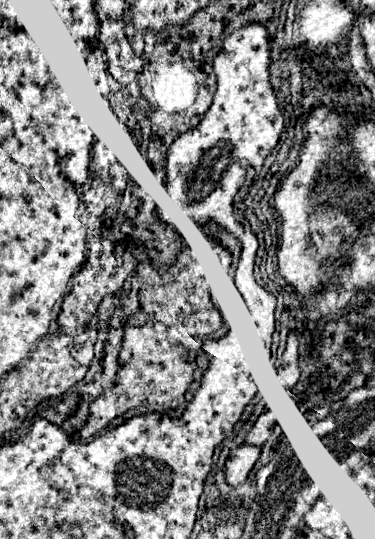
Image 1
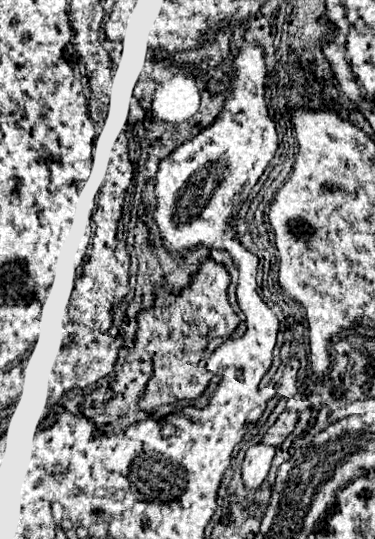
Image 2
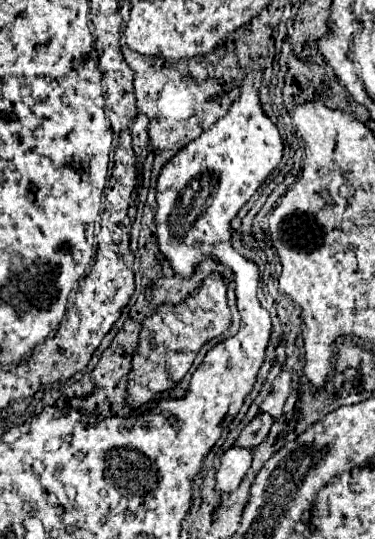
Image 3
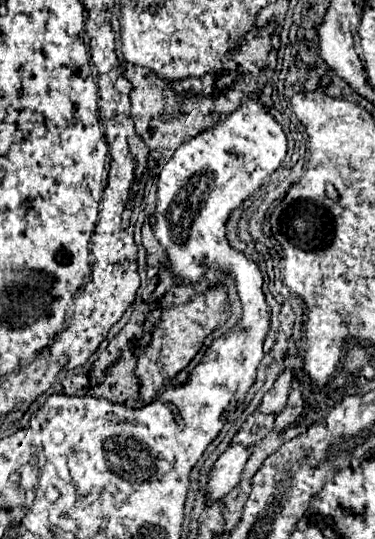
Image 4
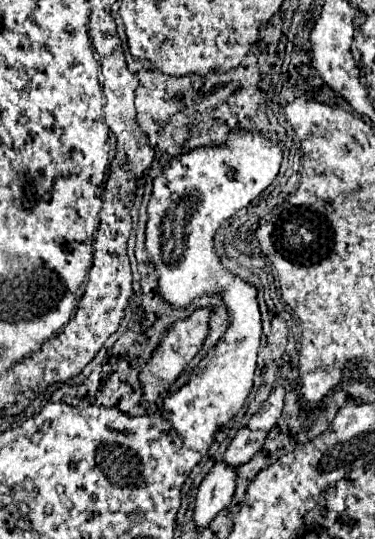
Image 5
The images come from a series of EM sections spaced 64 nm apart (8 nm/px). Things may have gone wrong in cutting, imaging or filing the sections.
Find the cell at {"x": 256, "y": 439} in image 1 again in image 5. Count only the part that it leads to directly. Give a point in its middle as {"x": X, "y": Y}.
{"x": 244, "y": 445}

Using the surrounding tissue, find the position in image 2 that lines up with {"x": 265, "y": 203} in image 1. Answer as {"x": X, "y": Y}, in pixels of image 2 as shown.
{"x": 261, "y": 214}

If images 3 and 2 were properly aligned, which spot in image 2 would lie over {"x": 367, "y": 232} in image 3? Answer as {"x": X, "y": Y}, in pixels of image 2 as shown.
{"x": 365, "y": 232}

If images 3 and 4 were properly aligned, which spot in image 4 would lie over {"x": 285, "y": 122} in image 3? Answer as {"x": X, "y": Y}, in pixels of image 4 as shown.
{"x": 289, "y": 113}

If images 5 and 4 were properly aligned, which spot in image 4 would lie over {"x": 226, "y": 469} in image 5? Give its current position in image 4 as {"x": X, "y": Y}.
{"x": 230, "y": 460}

